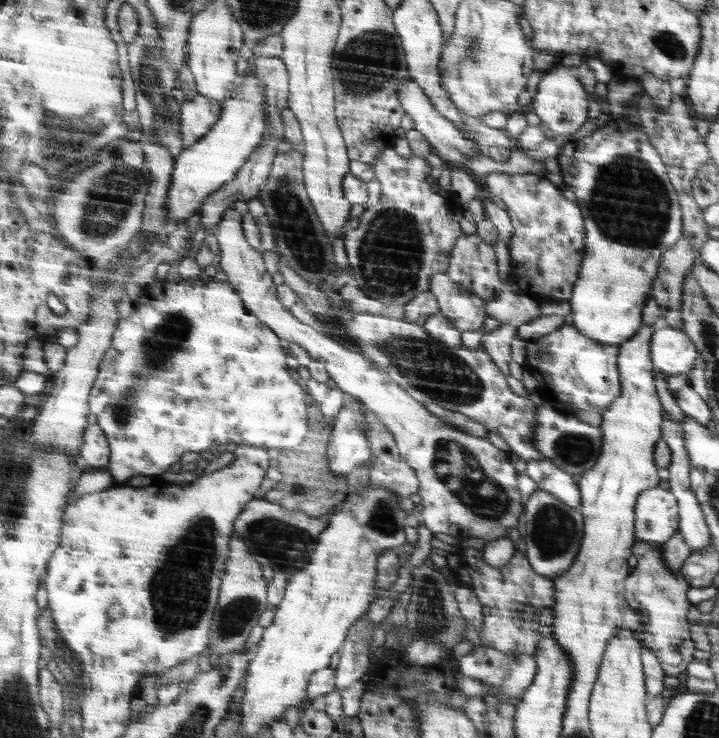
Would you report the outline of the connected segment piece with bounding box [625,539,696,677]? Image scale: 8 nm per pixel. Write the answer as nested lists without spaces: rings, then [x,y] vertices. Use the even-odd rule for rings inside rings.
[[[639,539],[633,547],[633,555],[638,559],[634,573],[625,581],[625,594],[628,596],[629,606],[642,618],[643,646],[647,646],[656,654],[663,671],[668,676],[678,676],[686,673],[686,668],[694,660],[694,642],[690,638],[688,610],[692,605],[686,596],[690,588],[689,582],[681,572],[670,571],[661,558],[662,548],[652,548]]]

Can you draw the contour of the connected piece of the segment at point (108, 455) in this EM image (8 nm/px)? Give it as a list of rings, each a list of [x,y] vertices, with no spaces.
[[[100,424],[88,425],[88,429],[84,433],[81,457],[78,466],[79,473],[110,468],[113,450],[109,435]]]

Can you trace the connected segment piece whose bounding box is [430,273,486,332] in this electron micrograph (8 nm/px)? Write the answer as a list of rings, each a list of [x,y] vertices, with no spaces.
[[[444,273],[430,278],[430,292],[437,296],[440,312],[461,332],[480,330],[486,312],[478,295],[468,293]]]

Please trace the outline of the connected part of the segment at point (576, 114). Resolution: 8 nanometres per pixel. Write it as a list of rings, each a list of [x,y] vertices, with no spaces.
[[[557,61],[544,75],[543,80],[539,83],[537,94],[530,104],[533,112],[555,135],[576,134],[580,130],[580,126],[588,120],[588,94],[577,78],[577,70],[562,67]]]

